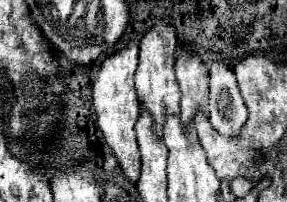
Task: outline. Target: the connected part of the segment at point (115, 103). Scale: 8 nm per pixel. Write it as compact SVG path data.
M131 42L127 48L123 48L119 54L111 54L95 82L93 82L93 106L97 112L97 126L101 128L105 142L113 150L121 172L129 180L131 186L137 186L139 174L141 174L141 154L135 138L135 122L139 120L139 102L133 86L133 74L137 70L137 56L139 56L139 46L137 42Z

